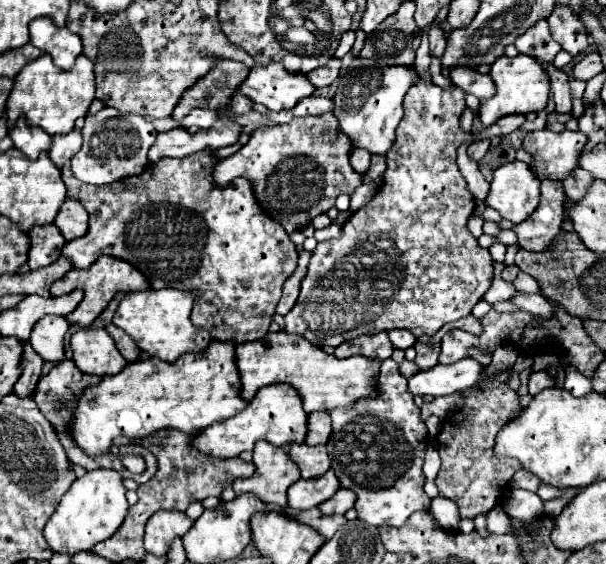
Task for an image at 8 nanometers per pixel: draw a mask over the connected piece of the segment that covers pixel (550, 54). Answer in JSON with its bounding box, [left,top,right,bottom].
[514,20,562,62]

